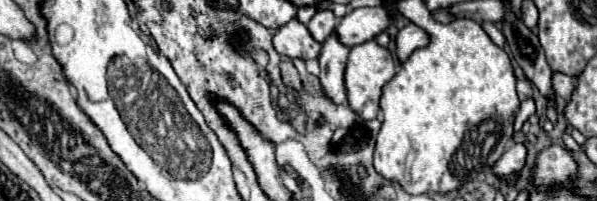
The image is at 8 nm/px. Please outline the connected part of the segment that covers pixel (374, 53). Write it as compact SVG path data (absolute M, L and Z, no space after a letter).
M375 40L353 46L349 52L347 68L345 68L345 88L347 88L347 100L349 100L351 110L359 114L363 120L373 120L379 112L381 90L393 78L393 74L395 74L395 64L387 48L379 46Z

